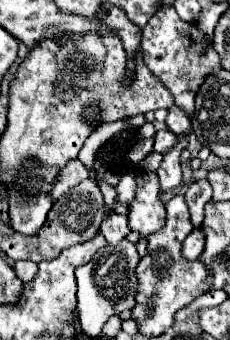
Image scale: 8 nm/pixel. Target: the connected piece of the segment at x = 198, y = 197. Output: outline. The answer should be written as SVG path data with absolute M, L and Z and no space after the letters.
M196 180L188 186L184 198L188 200L194 228L200 228L200 224L204 222L204 206L210 200L210 196L212 196L212 186L208 184L208 180Z

